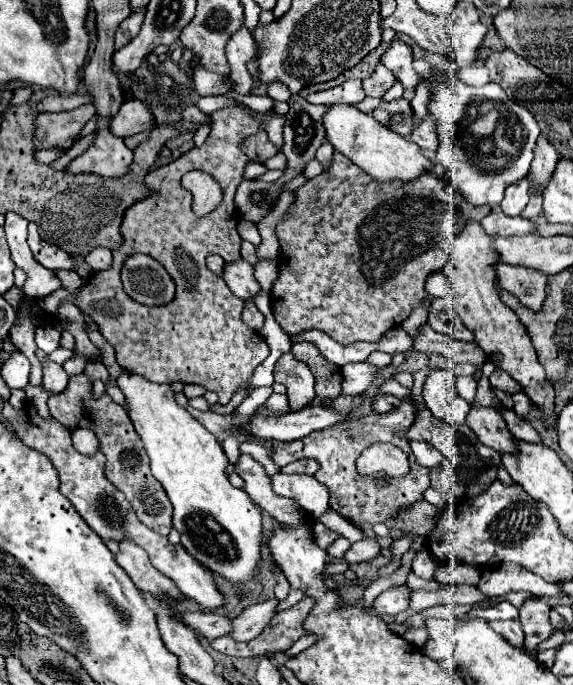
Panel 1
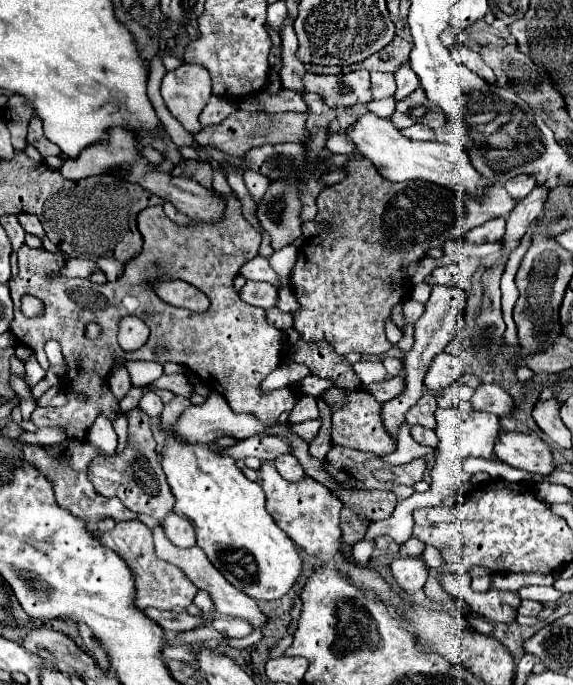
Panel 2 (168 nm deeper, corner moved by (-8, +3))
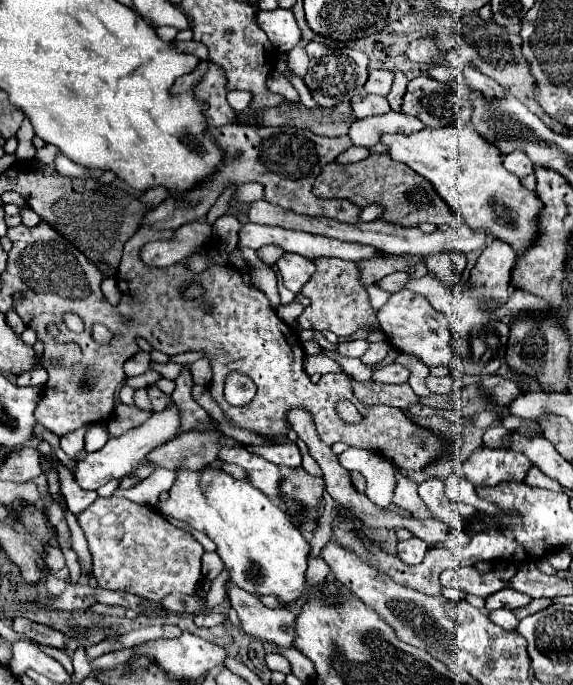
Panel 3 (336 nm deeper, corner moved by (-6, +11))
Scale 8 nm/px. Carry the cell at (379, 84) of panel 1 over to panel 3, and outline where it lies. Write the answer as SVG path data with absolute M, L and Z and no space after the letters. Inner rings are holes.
M373 69L369 71L369 79L365 83L365 93L375 93L375 95L389 95L393 83L393 73L385 69Z

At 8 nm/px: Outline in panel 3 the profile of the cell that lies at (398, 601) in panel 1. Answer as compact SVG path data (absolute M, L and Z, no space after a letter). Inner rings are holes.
M411 537L407 541L397 543L397 557L407 565L417 565L423 559L423 555L427 553L427 549L429 549L429 545L425 541Z

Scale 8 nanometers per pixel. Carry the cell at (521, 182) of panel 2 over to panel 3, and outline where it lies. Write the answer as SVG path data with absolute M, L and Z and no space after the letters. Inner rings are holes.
M513 151L513 153L509 153L509 155L505 155L503 157L503 167L507 169L507 171L511 171L511 173L515 173L517 177L525 177L525 175L531 175L533 173L533 163L531 163L531 159L525 155L525 153L521 153L521 151Z

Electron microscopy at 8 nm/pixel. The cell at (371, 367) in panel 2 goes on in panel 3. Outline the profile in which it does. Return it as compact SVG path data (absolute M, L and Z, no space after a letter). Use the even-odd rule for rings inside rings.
M351 339L351 341L343 341L337 351L347 357L361 357L367 351L367 345L369 343L365 339Z

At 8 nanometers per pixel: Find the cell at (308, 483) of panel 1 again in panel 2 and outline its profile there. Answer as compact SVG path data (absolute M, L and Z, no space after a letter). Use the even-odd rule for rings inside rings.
M279 455L275 459L275 467L285 481L301 481L305 477L303 467L299 465L299 461L293 455Z

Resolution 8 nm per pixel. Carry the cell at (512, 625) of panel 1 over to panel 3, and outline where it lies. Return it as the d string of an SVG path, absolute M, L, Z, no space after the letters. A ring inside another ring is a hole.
M501 565L499 569L487 571L481 575L477 567L457 567L457 569L445 569L441 573L441 585L453 587L461 585L465 593L473 593L479 597L489 597L497 589L507 587L507 581L515 575L515 565Z

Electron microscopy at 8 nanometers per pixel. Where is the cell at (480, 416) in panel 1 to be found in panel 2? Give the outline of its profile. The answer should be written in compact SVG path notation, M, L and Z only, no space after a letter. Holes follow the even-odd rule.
M503 433L497 437L495 453L507 465L525 469L531 473L547 475L553 471L553 457L547 443L543 443L535 433Z

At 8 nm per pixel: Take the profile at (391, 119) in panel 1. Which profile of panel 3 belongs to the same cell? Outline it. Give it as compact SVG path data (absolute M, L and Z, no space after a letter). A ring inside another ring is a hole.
M427 75L415 77L407 85L407 93L403 97L403 113L413 115L423 121L427 127L447 127L447 125L467 125L471 121L471 89L465 83L439 83L429 79Z

